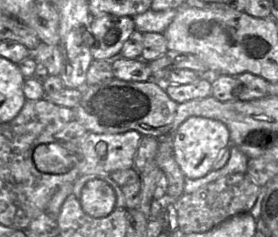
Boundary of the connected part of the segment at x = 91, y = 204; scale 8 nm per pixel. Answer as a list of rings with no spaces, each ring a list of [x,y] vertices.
[[[93,179],[84,185],[79,201],[85,213],[102,218],[115,209],[116,193],[105,180]]]

